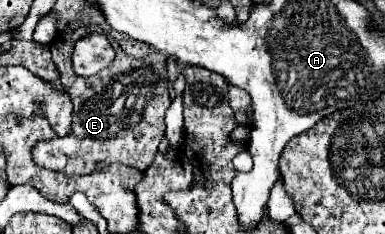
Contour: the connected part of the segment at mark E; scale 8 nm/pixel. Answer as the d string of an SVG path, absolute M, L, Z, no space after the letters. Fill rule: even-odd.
M82 29L58 35L52 43L52 61L60 71L64 89L72 99L72 127L66 137L38 141L32 147L32 159L36 165L62 171L64 175L96 173L108 169L112 163L122 163L138 171L146 171L156 157L158 143L164 137L164 113L170 107L168 79L166 79L166 55L150 53L148 57L134 59L126 55L116 43L116 57L110 67L102 69L94 77L80 77L72 69L72 49L82 39ZM142 97L142 105L138 99Z

